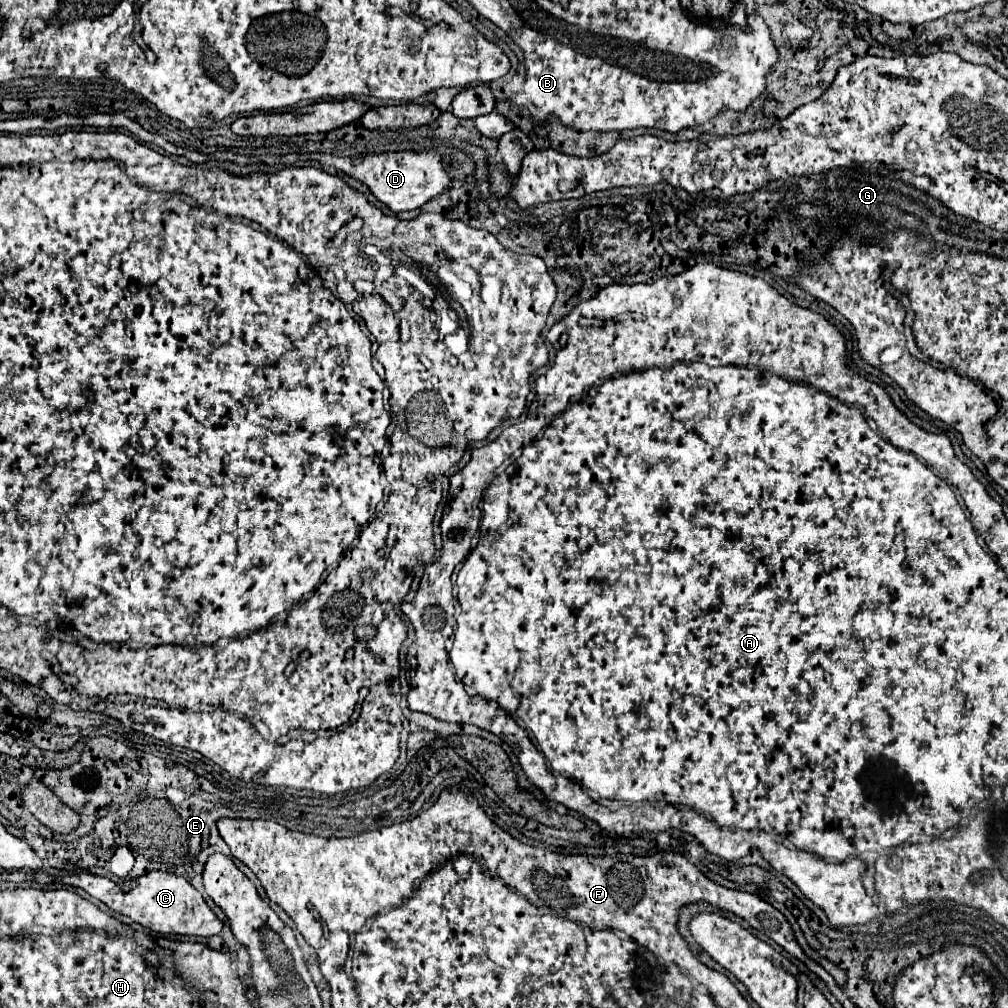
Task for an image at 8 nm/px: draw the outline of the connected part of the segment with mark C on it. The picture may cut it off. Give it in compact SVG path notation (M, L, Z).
M150 871L142 877L130 879L128 887L118 885L106 877L80 873L70 875L68 885L80 887L86 893L90 893L94 899L106 903L112 911L122 913L130 917L132 921L140 923L142 927L160 933L160 935L194 935L194 937L210 937L218 935L222 931L222 921L214 915L214 911L208 907L204 897L188 883L186 877L174 875L168 871Z

